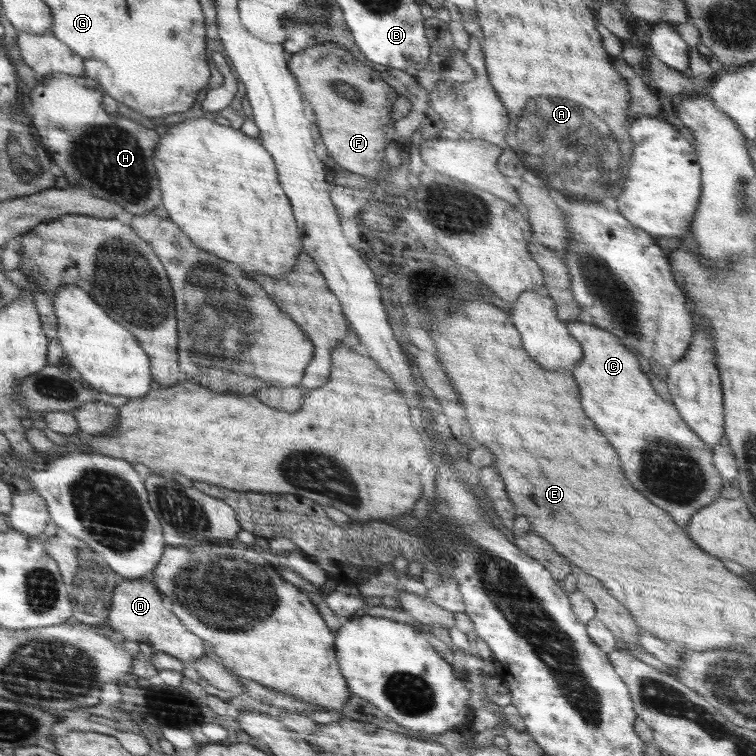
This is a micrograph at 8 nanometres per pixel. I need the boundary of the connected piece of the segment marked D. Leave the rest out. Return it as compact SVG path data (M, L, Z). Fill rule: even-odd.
M124 580L122 584L117 584L105 623L109 632L117 638L138 643L147 642L155 651L170 654L186 662L187 666L205 655L205 641L183 625L183 622L171 611L167 599L148 580Z

